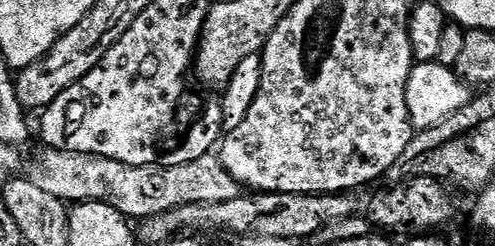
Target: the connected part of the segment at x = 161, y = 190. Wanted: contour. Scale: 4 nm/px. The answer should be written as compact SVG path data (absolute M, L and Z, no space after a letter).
M42 148L27 164L24 174L32 184L36 184L36 188L49 192L61 202L103 202L116 208L128 220L151 218L165 210L175 210L188 204L220 204L224 200L236 200L240 193L238 181L228 172L221 157L214 152L200 156L200 160L192 160L188 164L133 166L95 154Z

